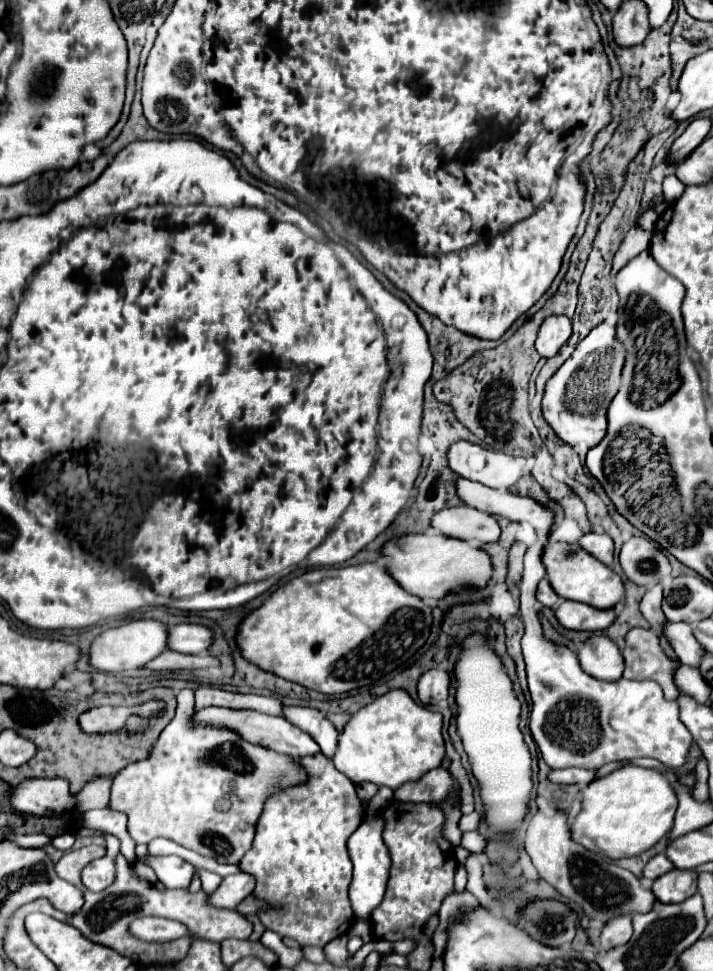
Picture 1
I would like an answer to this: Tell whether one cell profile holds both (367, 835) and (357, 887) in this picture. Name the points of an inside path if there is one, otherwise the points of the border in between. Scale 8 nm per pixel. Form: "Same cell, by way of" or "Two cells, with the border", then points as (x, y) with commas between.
Same cell, by way of (367, 861)

